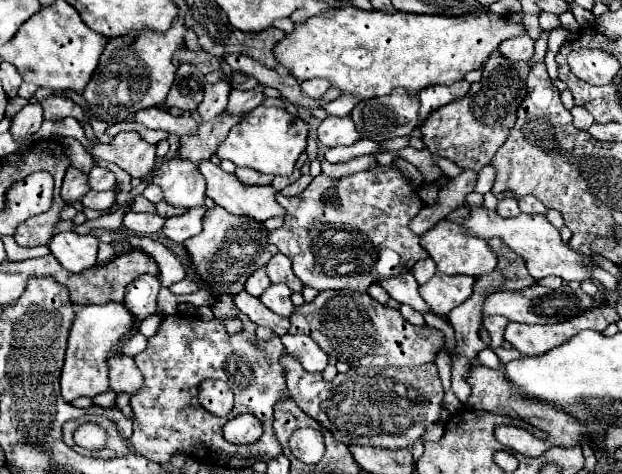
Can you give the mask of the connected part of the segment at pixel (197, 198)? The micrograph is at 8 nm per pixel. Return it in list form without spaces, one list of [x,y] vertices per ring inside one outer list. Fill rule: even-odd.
[[[172,158],[156,170],[152,180],[164,190],[164,200],[170,206],[184,210],[204,206],[206,198],[204,176],[192,162]]]

